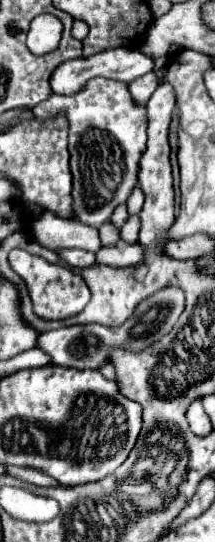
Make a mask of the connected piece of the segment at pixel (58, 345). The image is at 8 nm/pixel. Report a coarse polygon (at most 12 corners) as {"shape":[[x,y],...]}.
{"shape":[[165,287],[121,327],[39,335],[53,365],[101,369],[113,349],[143,351],[171,331],[183,291]]}

